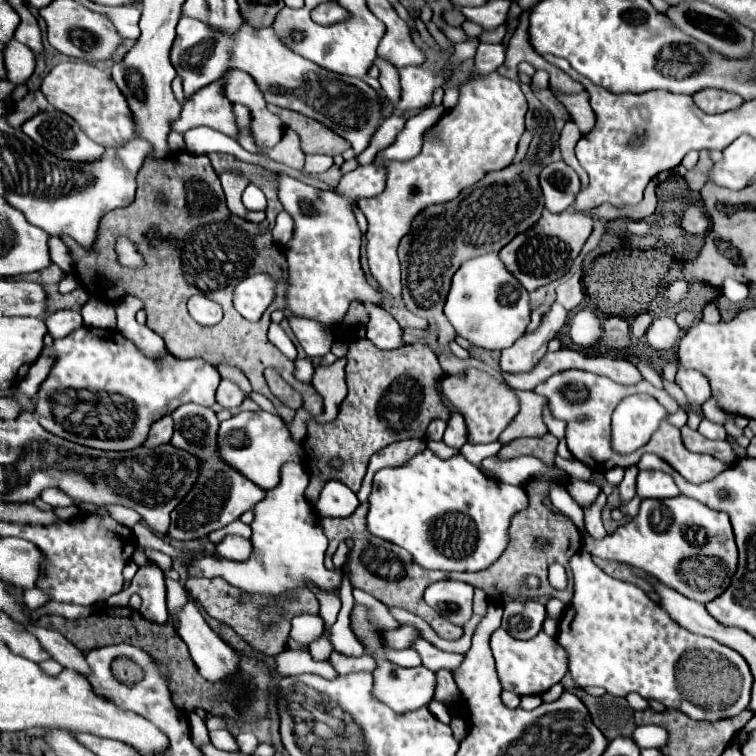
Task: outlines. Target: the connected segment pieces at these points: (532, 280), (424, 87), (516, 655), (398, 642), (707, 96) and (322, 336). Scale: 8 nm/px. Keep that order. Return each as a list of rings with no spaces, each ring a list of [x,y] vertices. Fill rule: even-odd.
[[[543,211],[541,219],[529,231],[519,233],[507,247],[503,247],[503,251],[499,251],[499,259],[503,261],[507,271],[531,293],[537,287],[543,287],[569,271],[583,243],[591,235],[591,229],[593,219],[585,213],[563,211],[553,215],[549,211]]]
[[[403,67],[401,71],[401,99],[395,109],[399,111],[419,111],[431,103],[433,89],[441,85],[437,73],[429,73],[421,67]]]
[[[497,629],[491,635],[491,651],[493,651],[493,657],[495,657],[497,675],[499,675],[503,689],[513,691],[519,697],[521,695],[545,693],[549,687],[559,683],[563,679],[563,675],[567,673],[565,651],[559,647],[559,643],[555,643],[553,637],[545,635],[543,631],[535,639],[519,641],[519,639],[513,639],[511,635],[507,635],[503,629]]]
[[[401,625],[395,631],[387,631],[385,637],[387,637],[389,647],[393,647],[393,649],[407,649],[411,645],[411,641],[419,637],[419,633],[413,627],[409,627],[409,625]]]
[[[719,89],[699,91],[693,95],[693,101],[705,113],[725,113],[725,111],[737,109],[743,103],[739,95],[729,93],[729,91],[719,91]]]
[[[291,317],[289,323],[297,341],[305,349],[307,357],[323,357],[325,353],[329,353],[331,345],[335,343],[335,335],[329,333],[321,323],[313,319]]]

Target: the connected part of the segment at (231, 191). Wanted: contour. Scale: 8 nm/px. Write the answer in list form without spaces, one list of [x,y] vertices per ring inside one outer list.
[[[225,171],[219,175],[219,179],[225,194],[227,197],[227,207],[231,213],[251,221],[251,223],[261,223],[265,221],[265,213],[263,211],[249,211],[245,209],[245,205],[241,203],[241,193],[243,189],[249,185],[249,181],[239,175],[236,171]]]

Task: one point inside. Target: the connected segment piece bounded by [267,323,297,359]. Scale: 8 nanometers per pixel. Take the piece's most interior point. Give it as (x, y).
(278, 337)

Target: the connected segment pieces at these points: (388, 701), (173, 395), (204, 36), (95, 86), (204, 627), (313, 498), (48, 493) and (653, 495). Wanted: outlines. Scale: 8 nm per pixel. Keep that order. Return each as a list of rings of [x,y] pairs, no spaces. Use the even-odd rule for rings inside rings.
[[[375,651],[377,667],[373,671],[373,697],[395,713],[405,713],[429,705],[435,689],[435,673],[425,667],[405,669]]]
[[[83,327],[53,341],[51,351],[57,363],[37,393],[37,419],[49,433],[85,447],[129,451],[143,443],[149,427],[157,419],[173,413],[179,405],[215,405],[219,373],[211,363],[203,359],[177,359],[169,353],[163,353],[159,359],[149,359],[133,341],[115,329]]]
[[[181,17],[177,23],[177,37],[171,47],[171,63],[177,75],[183,79],[183,91],[187,97],[219,79],[225,69],[247,71],[259,85],[267,103],[303,113],[323,123],[325,127],[347,139],[355,155],[361,155],[367,149],[371,135],[383,121],[379,91],[357,77],[345,77],[327,71],[289,51],[275,37],[271,27],[253,29],[251,25],[243,23],[233,37],[227,37],[219,31],[211,31],[199,19]]]
[[[85,61],[59,63],[43,79],[41,91],[57,111],[63,111],[73,117],[79,123],[81,131],[103,147],[117,148],[137,137],[133,111],[129,111],[129,105],[125,103],[127,99],[115,85],[109,71],[103,71]]]
[[[189,601],[183,611],[179,613],[179,629],[177,629],[179,637],[187,643],[189,653],[193,663],[197,665],[197,671],[211,683],[219,683],[223,679],[229,679],[235,675],[235,671],[239,671],[239,653],[235,649],[231,649],[223,639],[217,637],[217,633],[207,625],[207,621],[203,619],[199,607]]]
[[[357,339],[349,343],[345,371],[349,393],[341,403],[337,419],[327,425],[311,421],[307,425],[307,437],[303,439],[303,465],[311,479],[305,497],[311,505],[317,503],[329,479],[339,479],[351,491],[359,491],[373,453],[401,439],[423,439],[431,419],[449,419],[449,409],[441,403],[437,391],[443,369],[427,345],[413,343],[385,351],[377,349],[369,339]],[[333,459],[341,459],[343,463],[333,467]]]
[[[55,487],[45,489],[45,491],[41,493],[41,499],[43,499],[45,503],[49,503],[51,507],[67,507],[67,505],[73,505],[73,499],[71,499],[67,493],[63,493],[61,489],[55,489]]]
[[[639,471],[637,475],[637,497],[639,499],[663,499],[677,497],[679,489],[671,475],[663,471]]]

